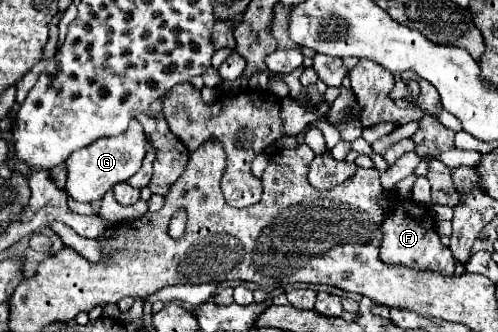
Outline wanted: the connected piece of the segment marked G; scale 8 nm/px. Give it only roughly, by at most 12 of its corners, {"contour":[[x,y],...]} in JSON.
{"contour":[[144,130],[100,138],[66,158],[64,190],[100,200],[146,156]]}

